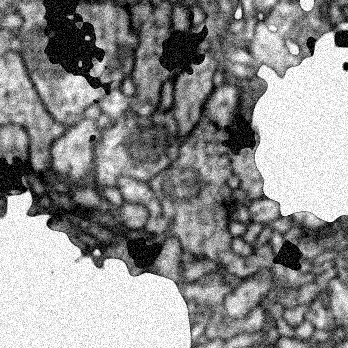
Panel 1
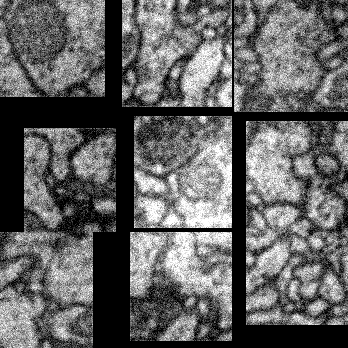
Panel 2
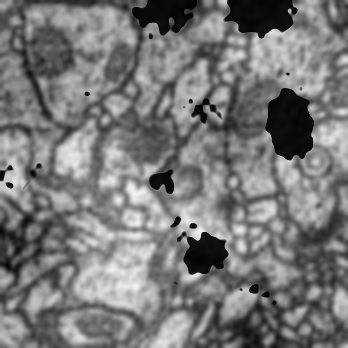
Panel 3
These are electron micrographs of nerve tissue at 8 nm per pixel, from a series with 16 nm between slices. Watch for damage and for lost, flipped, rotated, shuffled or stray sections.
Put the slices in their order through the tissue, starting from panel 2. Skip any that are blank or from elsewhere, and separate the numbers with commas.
2, 1, 3

